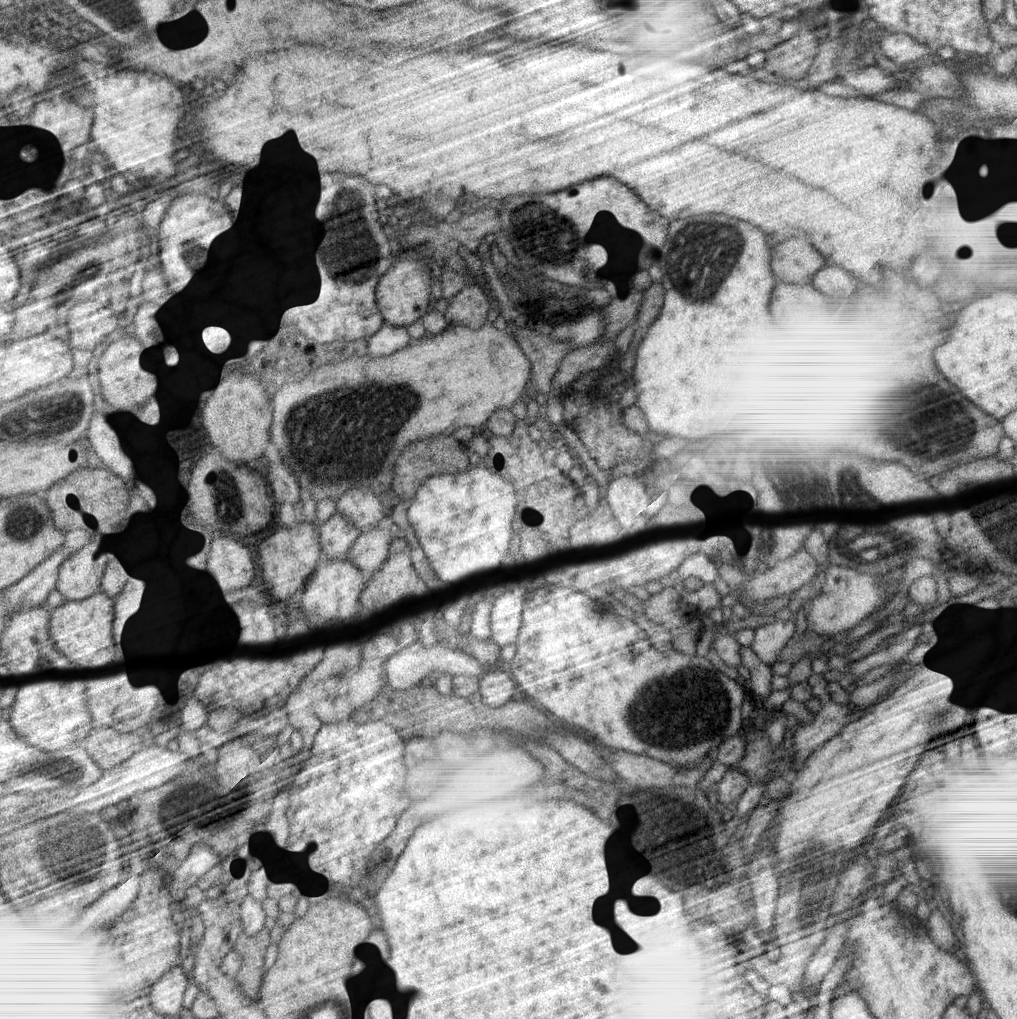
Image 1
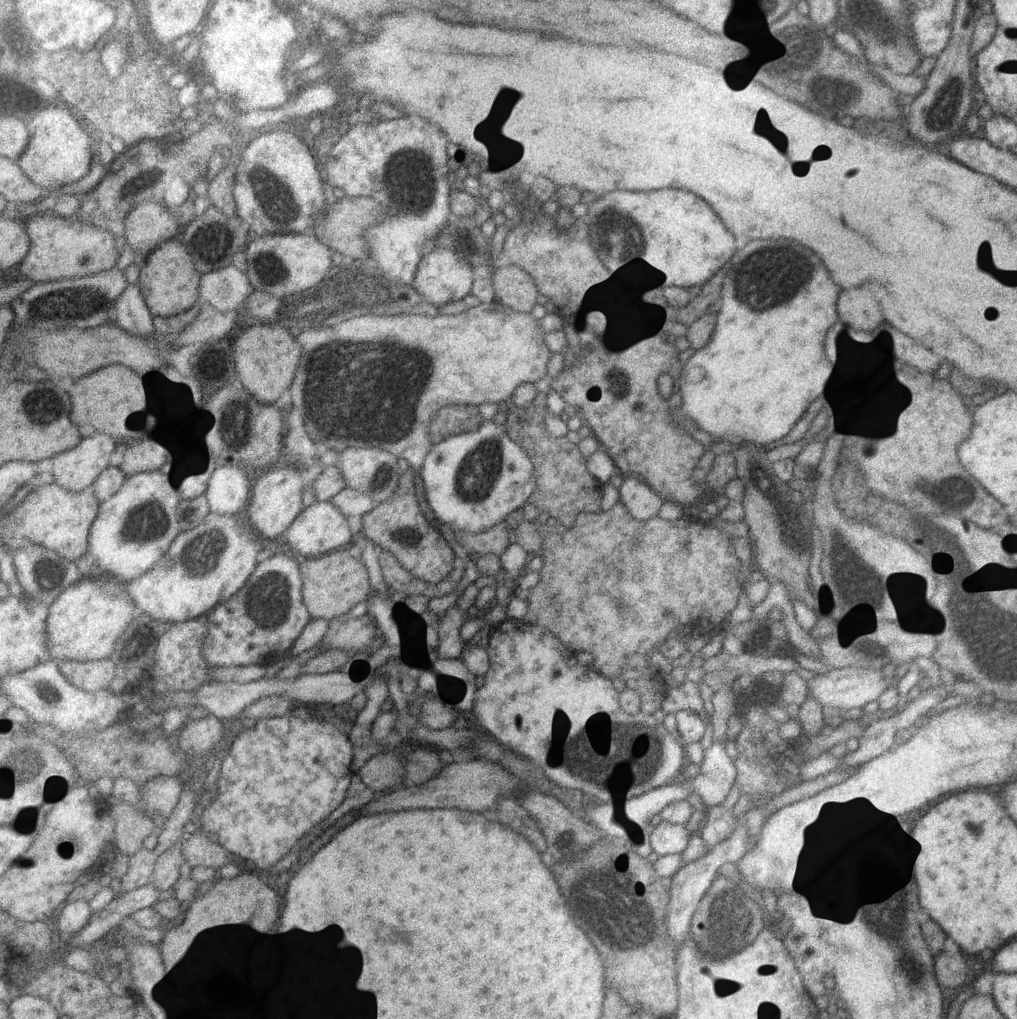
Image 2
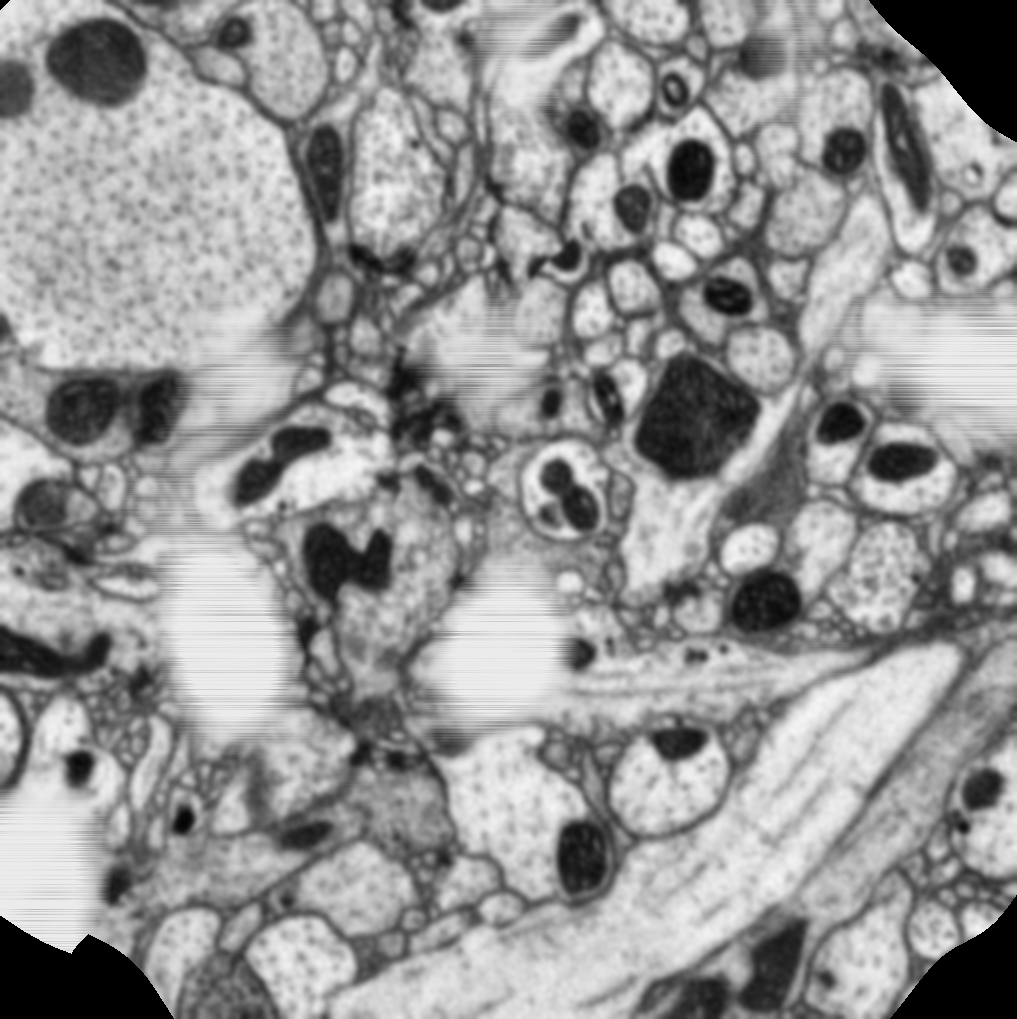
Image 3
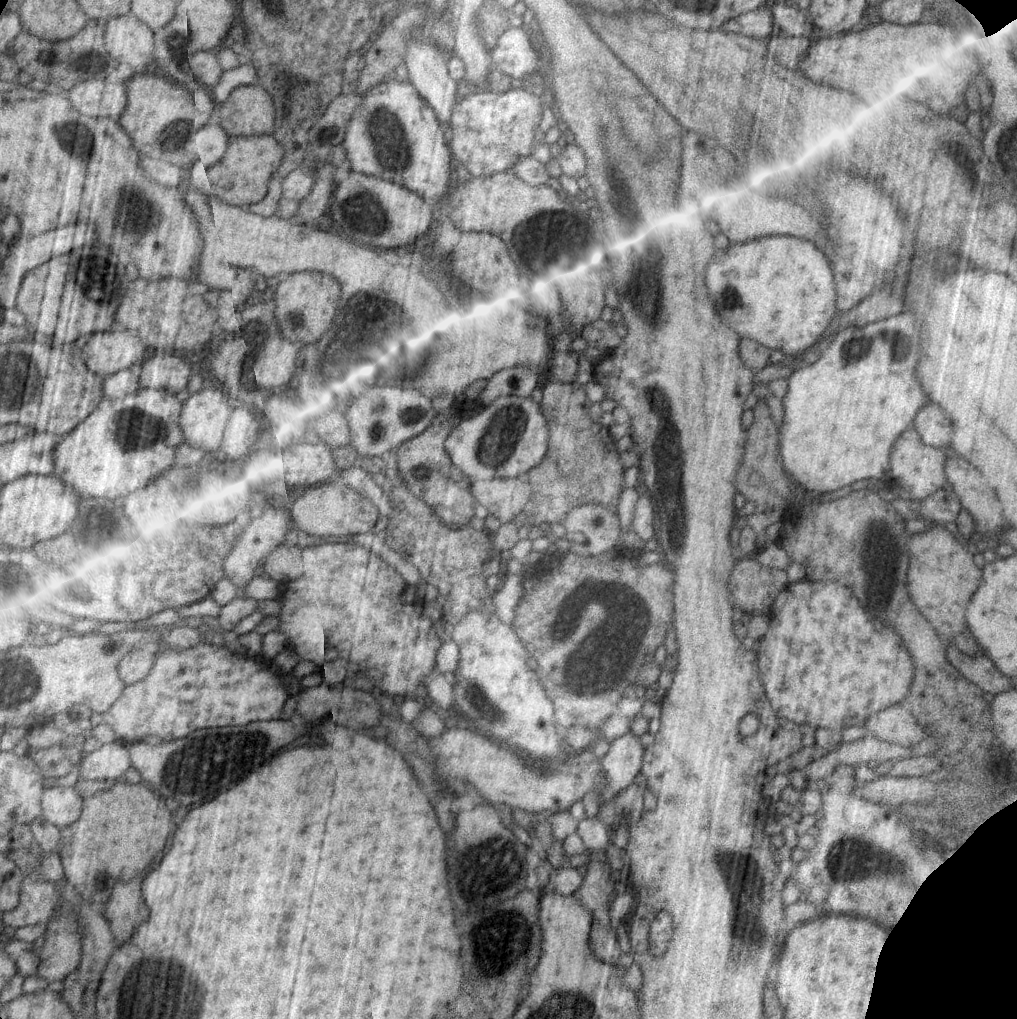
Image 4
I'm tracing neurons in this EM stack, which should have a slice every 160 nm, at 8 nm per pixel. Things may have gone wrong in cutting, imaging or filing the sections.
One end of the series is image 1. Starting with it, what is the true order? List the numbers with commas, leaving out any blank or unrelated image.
1, 2, 3, 4

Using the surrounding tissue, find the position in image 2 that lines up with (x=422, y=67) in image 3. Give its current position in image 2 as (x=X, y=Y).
(x=160, y=811)

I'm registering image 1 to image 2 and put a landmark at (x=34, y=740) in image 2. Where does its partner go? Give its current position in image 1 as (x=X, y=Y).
(x=80, y=825)

